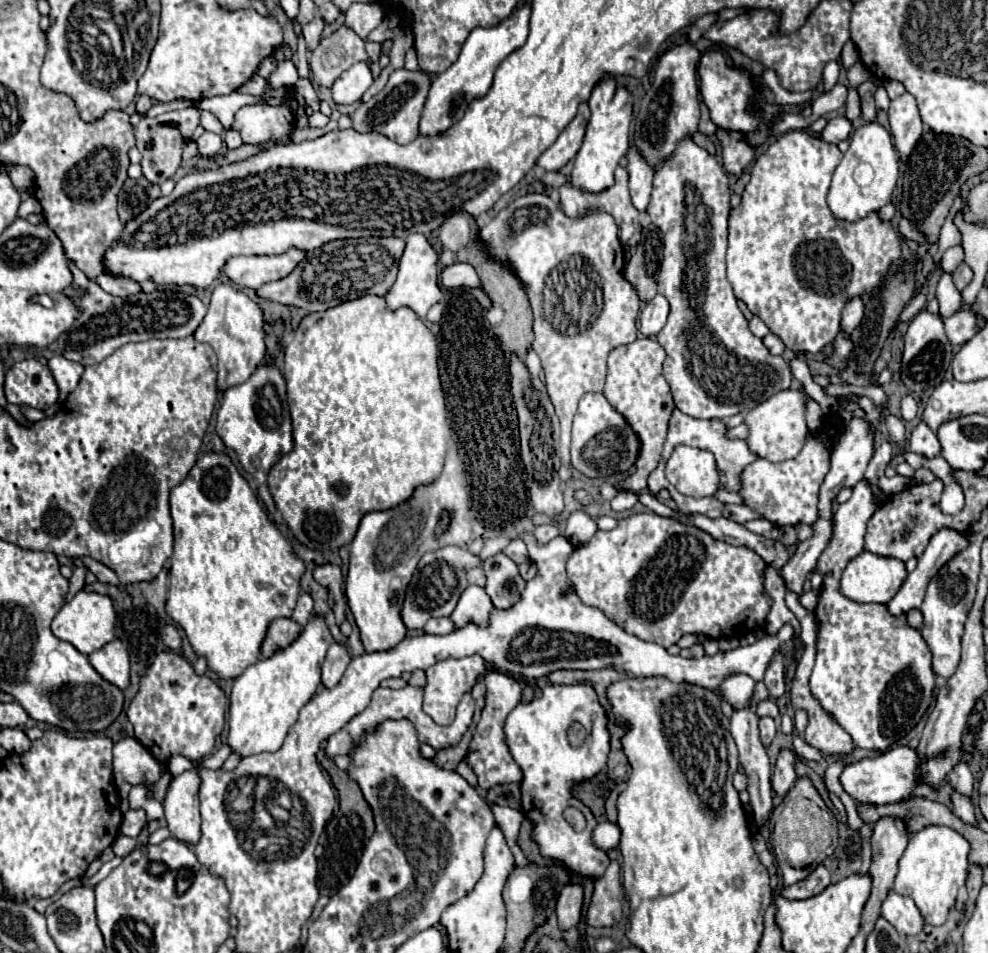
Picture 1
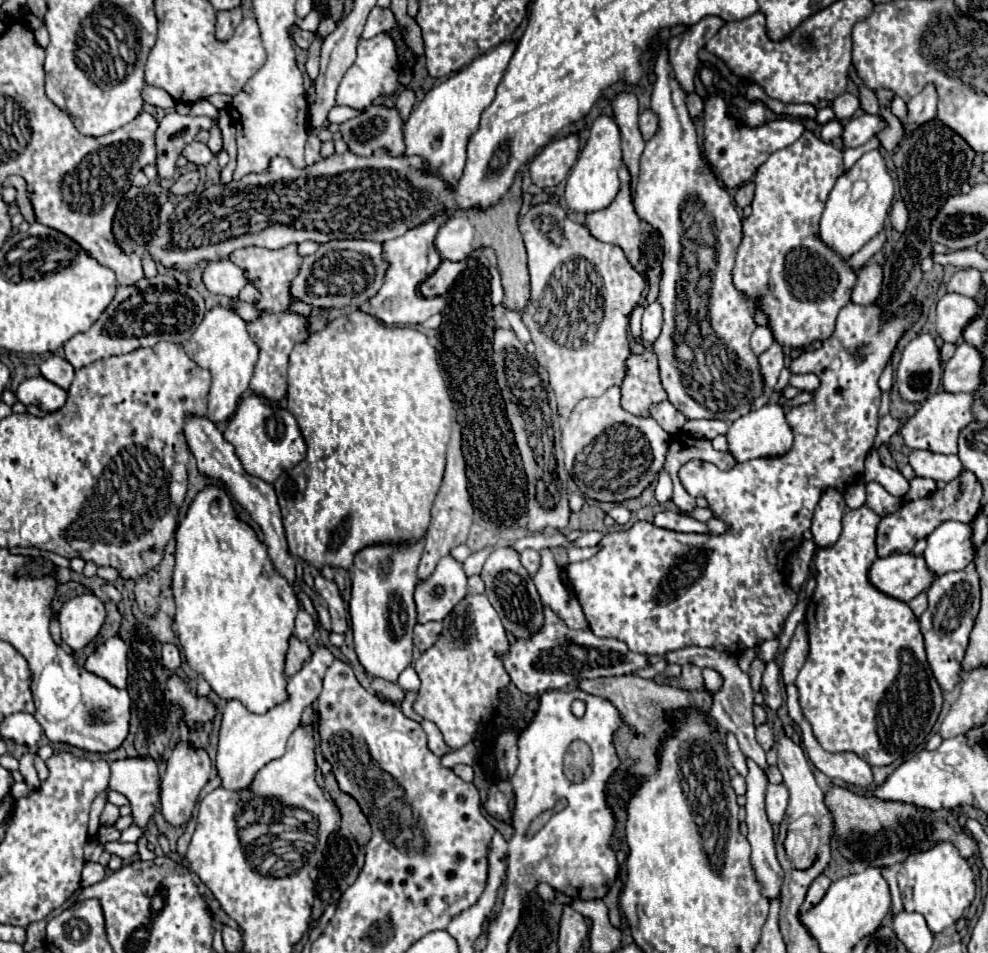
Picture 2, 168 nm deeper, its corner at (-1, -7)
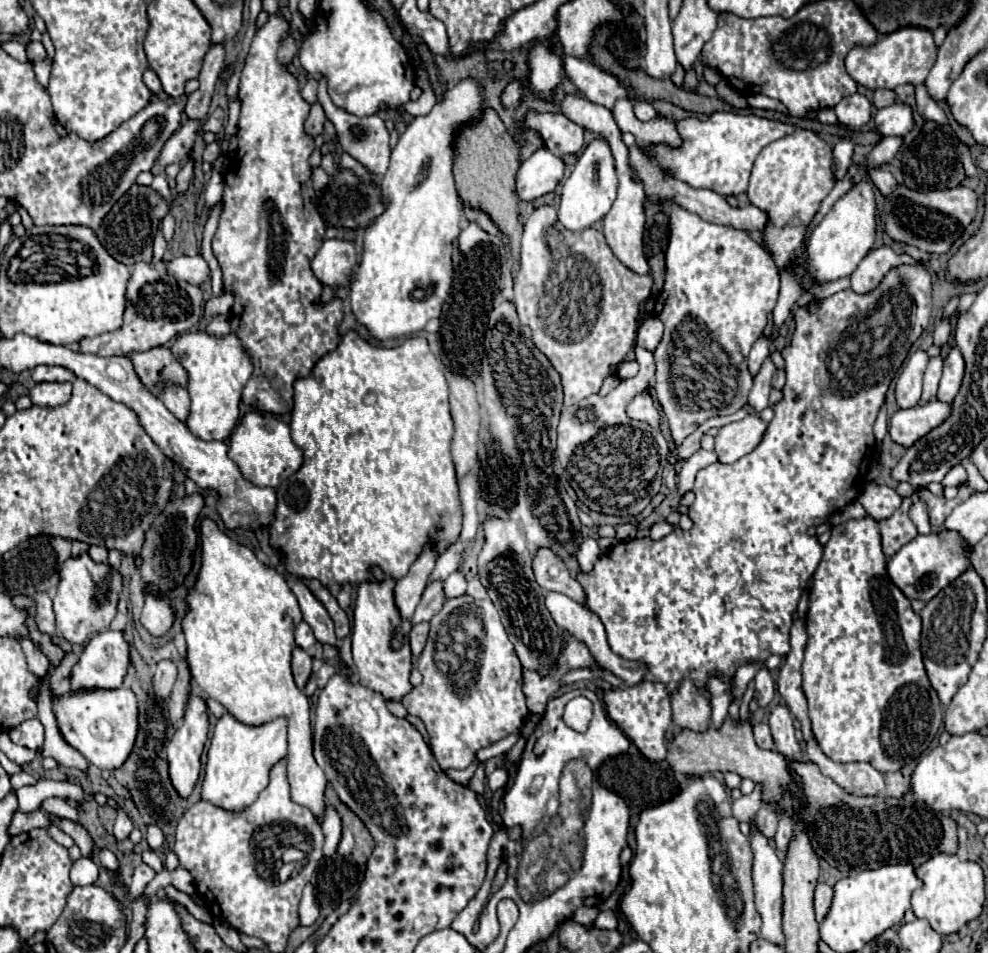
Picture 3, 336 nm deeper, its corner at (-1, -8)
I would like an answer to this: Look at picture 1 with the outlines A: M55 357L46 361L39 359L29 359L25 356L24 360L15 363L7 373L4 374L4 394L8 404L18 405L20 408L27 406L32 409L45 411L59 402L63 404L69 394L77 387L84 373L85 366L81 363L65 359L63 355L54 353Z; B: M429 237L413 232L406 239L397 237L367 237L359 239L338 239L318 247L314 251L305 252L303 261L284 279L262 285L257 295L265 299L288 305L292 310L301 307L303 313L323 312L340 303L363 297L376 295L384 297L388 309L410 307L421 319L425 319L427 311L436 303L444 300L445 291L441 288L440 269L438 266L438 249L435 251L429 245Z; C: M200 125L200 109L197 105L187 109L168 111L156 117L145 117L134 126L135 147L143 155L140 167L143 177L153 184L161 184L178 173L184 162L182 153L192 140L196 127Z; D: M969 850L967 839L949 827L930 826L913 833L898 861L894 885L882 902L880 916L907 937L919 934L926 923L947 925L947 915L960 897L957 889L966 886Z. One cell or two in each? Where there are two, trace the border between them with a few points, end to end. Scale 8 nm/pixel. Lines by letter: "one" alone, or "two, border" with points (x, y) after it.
A: two, border (45, 361), (58, 388), (58, 401)
B: two, border (406, 239), (405, 246), (398, 260), (396, 277), (384, 296)
C: one
D: two, border (892, 890), (908, 896), (925, 923)

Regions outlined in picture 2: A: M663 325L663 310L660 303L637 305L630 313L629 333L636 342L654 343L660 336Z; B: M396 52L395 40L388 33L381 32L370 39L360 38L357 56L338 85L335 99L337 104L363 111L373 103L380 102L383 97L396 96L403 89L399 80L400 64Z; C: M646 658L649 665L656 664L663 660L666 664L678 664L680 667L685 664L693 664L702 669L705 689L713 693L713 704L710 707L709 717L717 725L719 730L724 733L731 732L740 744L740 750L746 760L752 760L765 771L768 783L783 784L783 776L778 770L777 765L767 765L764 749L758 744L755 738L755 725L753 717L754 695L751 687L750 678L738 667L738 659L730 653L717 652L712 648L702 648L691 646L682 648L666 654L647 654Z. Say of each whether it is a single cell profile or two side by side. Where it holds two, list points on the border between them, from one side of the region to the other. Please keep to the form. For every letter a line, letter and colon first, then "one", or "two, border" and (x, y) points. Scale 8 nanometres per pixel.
A: two, border (645, 306), (640, 322), (640, 335), (642, 337)
B: one
C: two, border (702, 669), (704, 667), (711, 667), (722, 678), (721, 690), (713, 693)

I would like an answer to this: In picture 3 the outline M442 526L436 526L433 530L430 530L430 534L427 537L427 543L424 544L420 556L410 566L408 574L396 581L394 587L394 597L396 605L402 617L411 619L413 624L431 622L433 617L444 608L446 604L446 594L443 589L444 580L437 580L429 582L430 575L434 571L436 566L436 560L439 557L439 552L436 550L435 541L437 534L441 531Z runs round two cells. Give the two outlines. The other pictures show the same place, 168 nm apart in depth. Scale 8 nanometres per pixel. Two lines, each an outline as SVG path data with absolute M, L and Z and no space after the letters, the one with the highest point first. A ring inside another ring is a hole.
M442 526L430 530L427 543L424 544L420 556L410 566L408 574L396 581L394 597L402 617L411 619L420 603L422 594L429 584L429 578L436 566L439 552L436 550L435 541Z
M435 579L435 581L429 582L424 594L422 594L420 603L418 603L414 616L411 618L413 624L431 622L433 617L444 608L447 598L443 586L444 580Z

